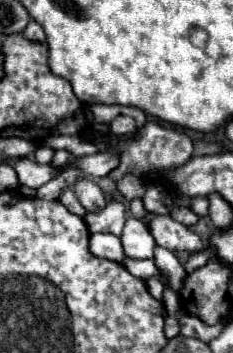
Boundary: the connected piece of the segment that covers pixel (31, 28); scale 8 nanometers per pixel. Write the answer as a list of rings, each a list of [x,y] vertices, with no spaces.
[[[35,20],[29,22],[29,26],[23,30],[23,36],[27,40],[31,40],[31,42],[45,42],[45,32],[43,32],[43,28]]]

